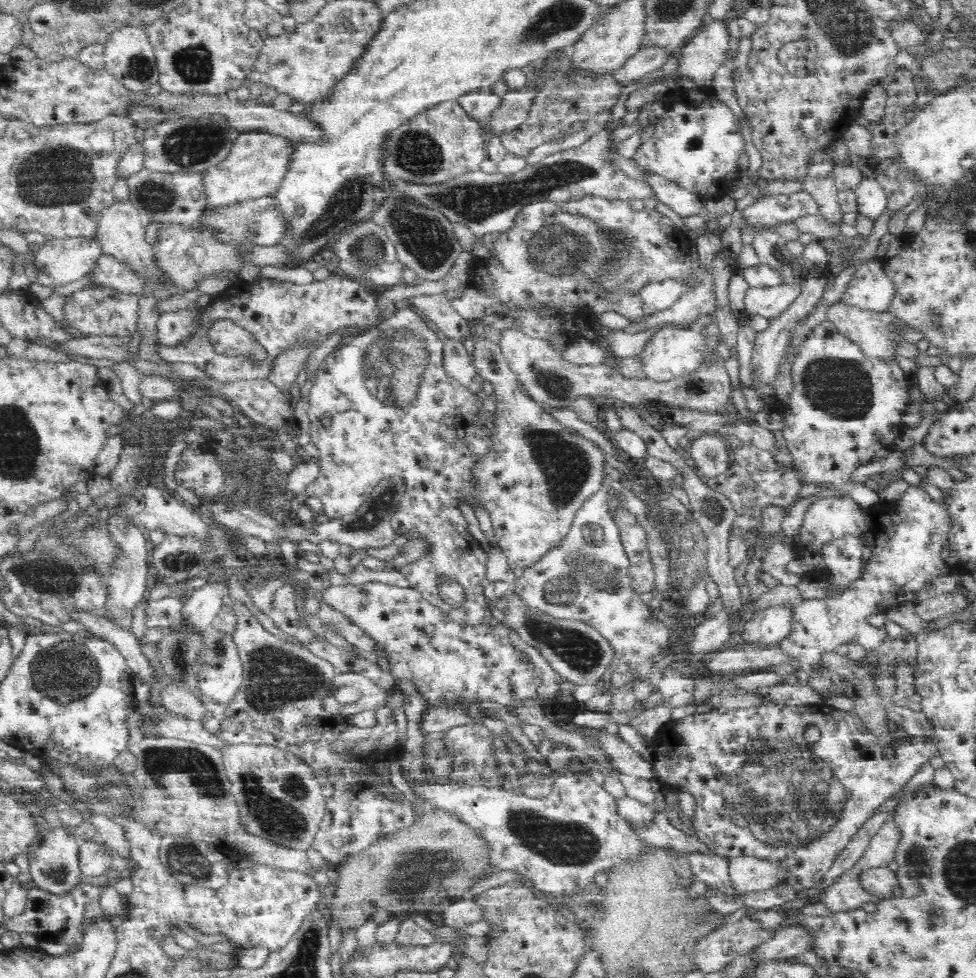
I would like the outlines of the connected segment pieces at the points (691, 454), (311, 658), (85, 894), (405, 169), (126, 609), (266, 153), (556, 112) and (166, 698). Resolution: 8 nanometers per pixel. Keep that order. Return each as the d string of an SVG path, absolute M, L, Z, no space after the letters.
M704 434L690 442L685 454L701 478L726 473L731 464L729 445L717 435Z
M228 597L225 603L233 607L238 617L236 630L232 637L237 644L239 657L244 665L244 680L234 702L226 707L229 717L221 721L219 735L229 740L232 745L242 743L272 745L278 746L278 748L286 748L286 750L294 750L295 755L300 756L302 760L306 760L314 770L322 770L326 766L342 766L342 764L346 764L346 759L342 759L340 755L330 752L330 738L334 738L342 728L347 726L347 723L351 723L351 716L330 715L320 707L320 698L326 692L332 692L330 684L337 672L336 668L330 661L316 656L307 647L293 645L266 631L260 625L260 622L257 622L256 618L249 616L246 607L240 601L232 601Z
M80 884L71 893L66 895L52 895L36 888L31 890L26 900L26 909L17 919L9 922L8 930L12 932L29 932L34 934L39 940L46 940L56 943L64 943L72 951L79 948L83 933L82 923L84 914L92 902L98 902L109 886L92 886L92 884Z
M459 99L447 100L408 120L392 132L385 152L385 171L388 179L403 178L416 182L444 182L462 172L480 168L487 152L491 132L480 120L472 118Z
M112 517L108 521L114 540L118 541L118 544L127 557L115 564L112 576L106 582L106 600L104 600L104 612L102 612L102 616L110 620L110 623L115 628L131 631L132 622L135 621L133 618L134 610L136 610L136 606L138 606L140 600L147 598L145 590L147 586L146 572L151 554L151 545L148 537L140 529L137 529L136 526L122 525L116 517Z
M260 132L240 134L236 137L228 156L220 164L210 166L210 168L201 173L202 187L204 187L204 195L206 195L205 208L216 210L217 208L231 207L233 204L270 196L280 186L280 180L282 180L282 176L286 172L286 168L288 168L289 149L288 140L280 136L261 134Z
M545 59L530 63L522 70L527 76L527 80L532 80L533 72L541 69L544 82L536 95L534 104L529 112L528 120L525 120L519 128L504 132L499 137L510 154L528 157L531 149L540 146L544 142L560 142L564 140L562 133L567 131L574 122L587 121L598 112L612 109L620 94L620 85L614 81L611 74L607 74L599 79L592 79L580 73L572 73L572 65L569 59L548 61Z
M165 688L161 693L163 703L169 708L169 712L178 717L202 722L208 716L206 706L192 693L176 688Z

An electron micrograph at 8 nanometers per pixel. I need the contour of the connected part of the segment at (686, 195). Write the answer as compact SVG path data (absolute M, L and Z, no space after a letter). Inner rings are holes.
M646 173L649 185L658 196L658 200L676 211L680 217L696 216L704 208L704 202L696 193L680 188L674 182L670 182L660 176Z

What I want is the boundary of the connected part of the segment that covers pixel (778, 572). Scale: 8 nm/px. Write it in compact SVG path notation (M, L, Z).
M770 541L769 550L765 552L762 560L762 570L771 574L780 584L788 586L796 586L801 581L798 574L794 574L788 570L788 562L795 558L791 546L787 546L784 542Z

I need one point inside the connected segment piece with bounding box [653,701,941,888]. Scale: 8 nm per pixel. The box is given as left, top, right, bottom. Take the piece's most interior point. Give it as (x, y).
(807, 811)

